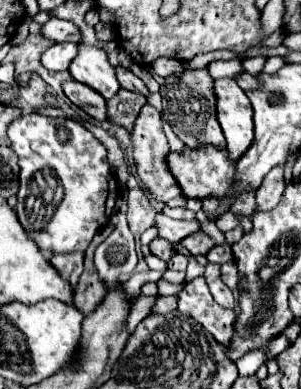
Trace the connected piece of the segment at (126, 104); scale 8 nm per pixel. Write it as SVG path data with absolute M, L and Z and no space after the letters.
M121 88L111 100L107 100L107 110L109 110L109 120L117 122L119 126L127 128L131 132L133 120L139 114L141 106L147 102L147 98L143 94L131 92Z

